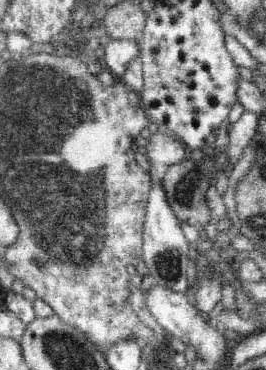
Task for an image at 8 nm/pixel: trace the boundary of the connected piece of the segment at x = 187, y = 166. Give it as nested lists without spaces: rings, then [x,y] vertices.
[[[198,149],[189,151],[189,156],[185,160],[174,165],[168,165],[162,174],[163,190],[167,195],[167,203],[175,211],[175,215],[180,222],[187,222],[190,226],[202,230],[211,222],[211,208],[205,201],[205,194],[211,188],[211,184],[217,182],[217,176],[223,176],[227,170],[227,152],[219,151],[212,155],[207,152],[201,153]]]

